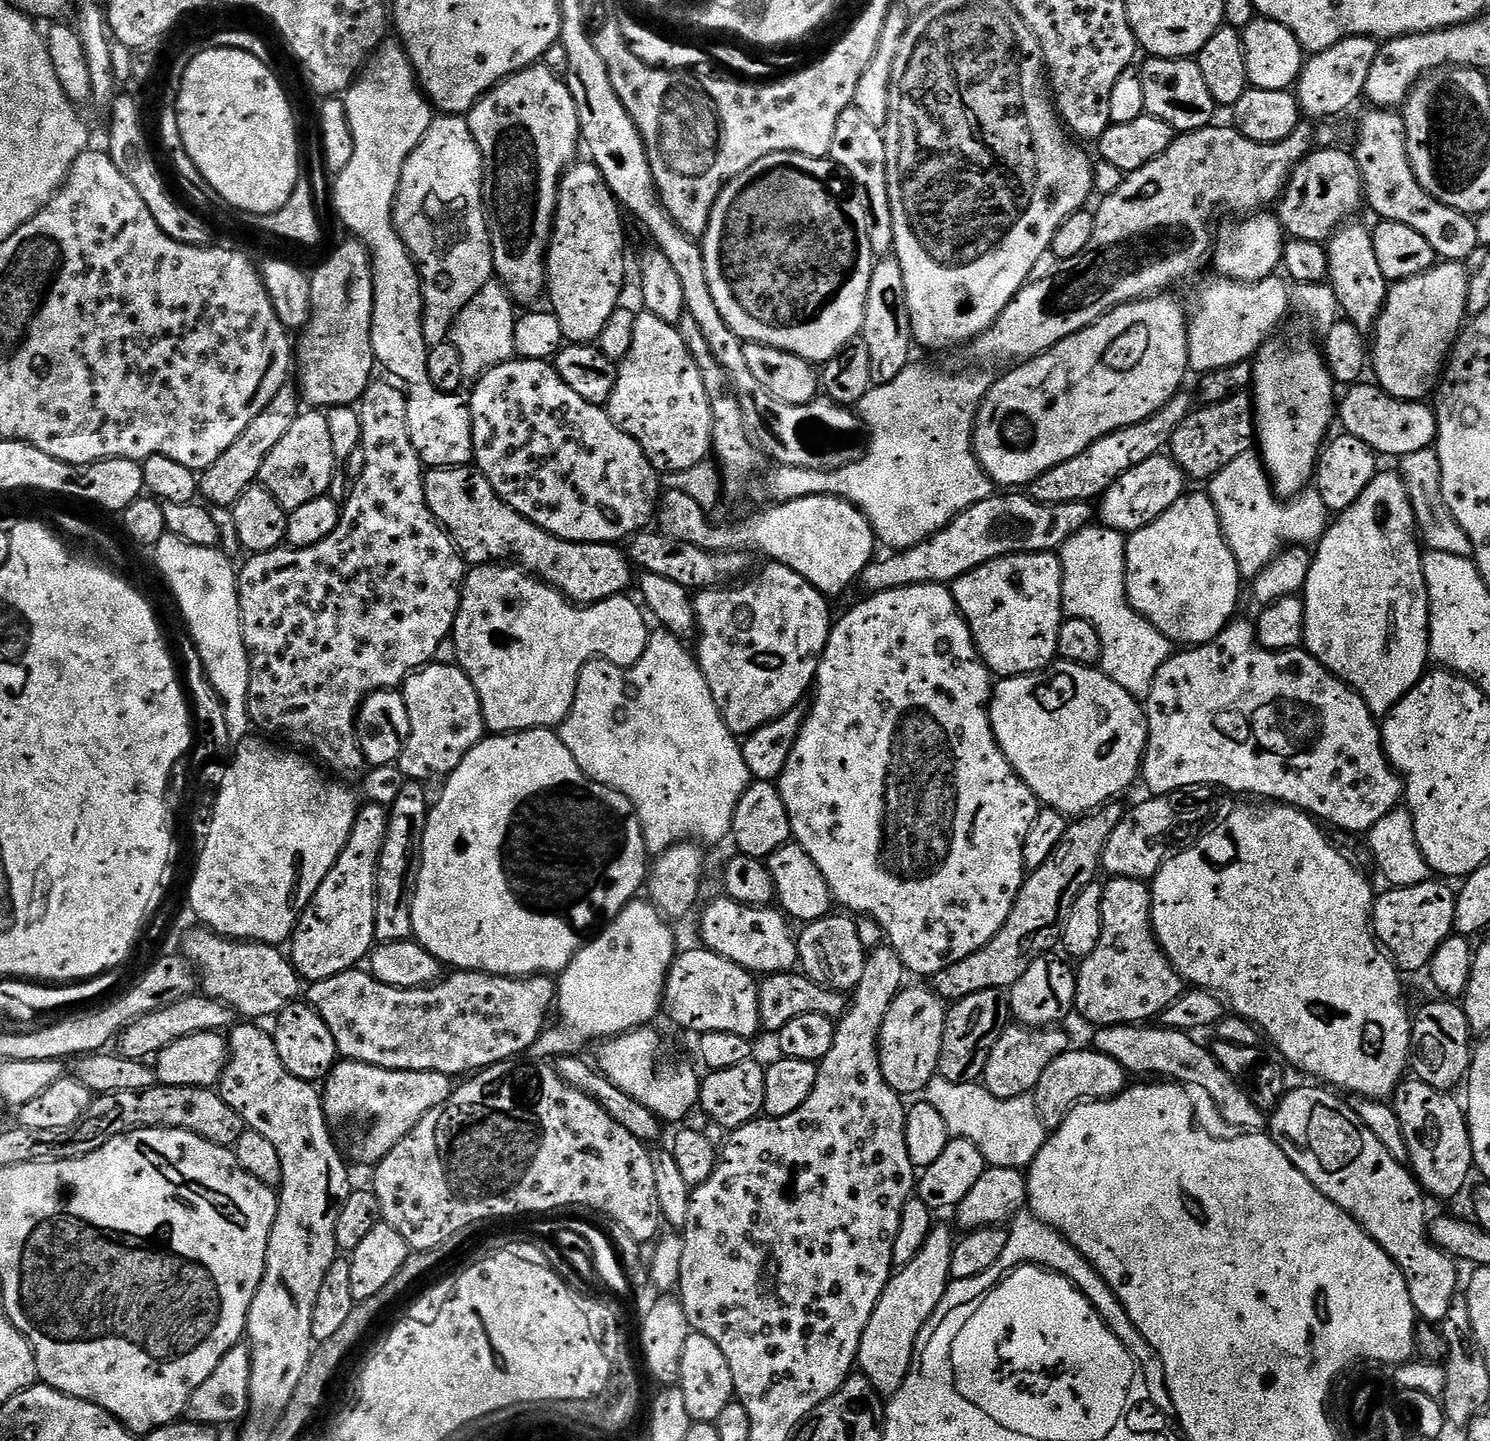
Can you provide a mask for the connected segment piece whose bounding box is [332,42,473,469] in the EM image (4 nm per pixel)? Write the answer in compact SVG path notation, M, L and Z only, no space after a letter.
M385 42L380 45L374 59L359 73L358 79L348 89L343 102L350 130L354 134L354 158L350 158L350 166L346 166L346 170L335 177L332 204L336 207L341 222L352 231L349 233L367 246L368 254L372 257L372 352L381 369L384 367L390 375L397 376L392 378L397 381L405 380L409 384L409 388L406 388L406 422L410 422L410 442L414 442L414 450L418 450L425 465L429 469L467 465L473 459L472 410L465 397L463 400L463 395L439 392L434 382L430 382L430 374L426 370L429 346L424 337L424 285L420 283L420 270L416 266L416 259L400 237L394 217L402 170L410 154L422 142L426 130L430 130L434 109L428 97L418 87L416 71L412 69L404 45L399 42Z

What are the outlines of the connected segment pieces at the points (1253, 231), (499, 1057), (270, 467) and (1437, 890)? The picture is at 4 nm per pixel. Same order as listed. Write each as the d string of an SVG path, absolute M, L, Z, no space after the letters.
M1252 214L1241 224L1228 224L1219 229L1214 240L1214 251L1210 256L1210 264L1216 267L1215 275L1225 280L1234 280L1239 284L1256 284L1273 275L1281 267L1284 259L1286 233L1275 215Z
M355 967L349 972L334 974L334 978L311 981L306 988L306 1002L322 1018L322 1022L330 1026L336 1051L343 1059L382 1066L386 1070L437 1072L460 1078L465 1074L483 1072L485 1068L504 1060L516 1060L523 1057L520 1055L527 1048L528 1051L535 1049L536 1039L549 1023L548 1011L551 1013L556 1003L557 981L548 974L489 976L486 972L452 970L449 976L447 973L427 988L395 988L378 982L371 971L360 971L359 967Z
M304 410L293 419L290 430L270 450L266 462L260 471L259 483L264 485L287 512L298 510L305 502L314 502L314 498L325 495L333 476L338 472L338 461L334 454L334 442L330 434L330 422L320 410Z
M1429 878L1426 882L1409 888L1389 887L1372 901L1372 931L1383 951L1392 957L1401 973L1421 972L1427 969L1438 946L1454 932L1454 910L1457 893L1452 892L1439 879Z

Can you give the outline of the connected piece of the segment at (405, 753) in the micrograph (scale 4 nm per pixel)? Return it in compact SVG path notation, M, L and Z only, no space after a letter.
M425 664L417 672L412 672L402 685L406 711L410 716L410 736L408 744L402 750L398 767L408 780L428 782L431 776L447 778L460 765L462 758L475 744L485 739L484 715L480 709L480 699L470 682L470 678L456 664Z

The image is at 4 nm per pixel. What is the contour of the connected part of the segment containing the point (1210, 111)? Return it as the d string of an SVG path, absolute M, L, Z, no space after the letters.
M1153 56L1145 59L1138 71L1142 78L1142 90L1146 97L1147 115L1158 118L1172 127L1173 133L1197 132L1209 127L1218 112L1218 105L1202 79L1202 72L1195 59L1175 56Z

